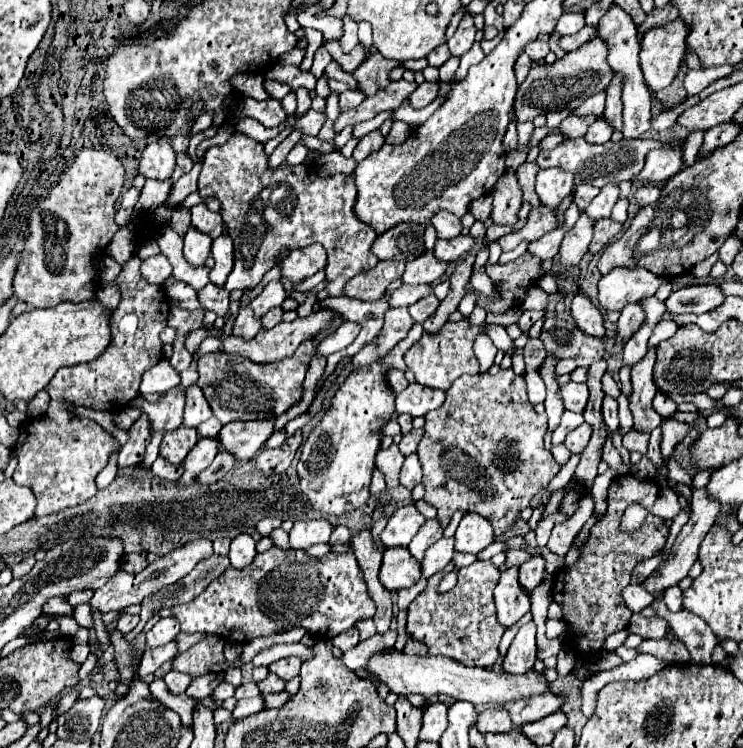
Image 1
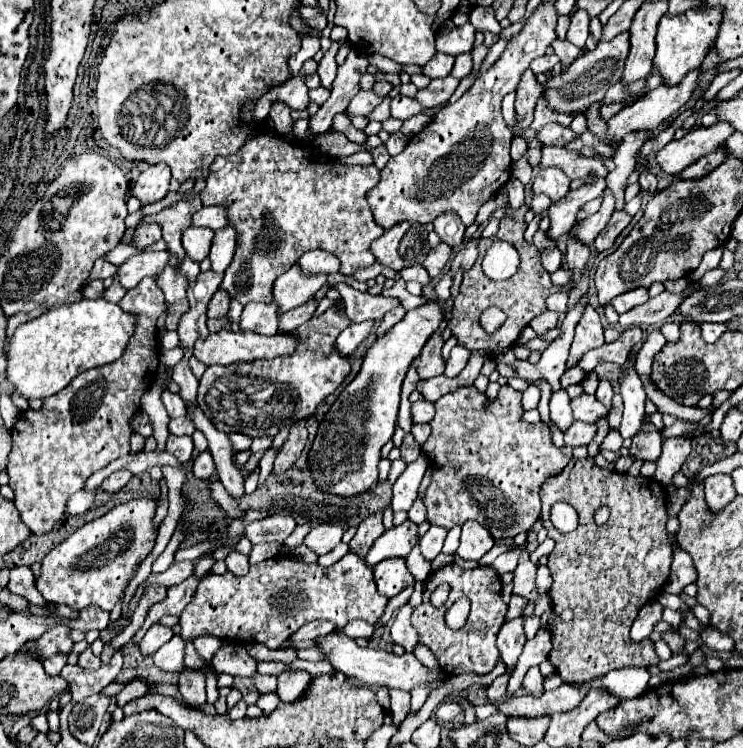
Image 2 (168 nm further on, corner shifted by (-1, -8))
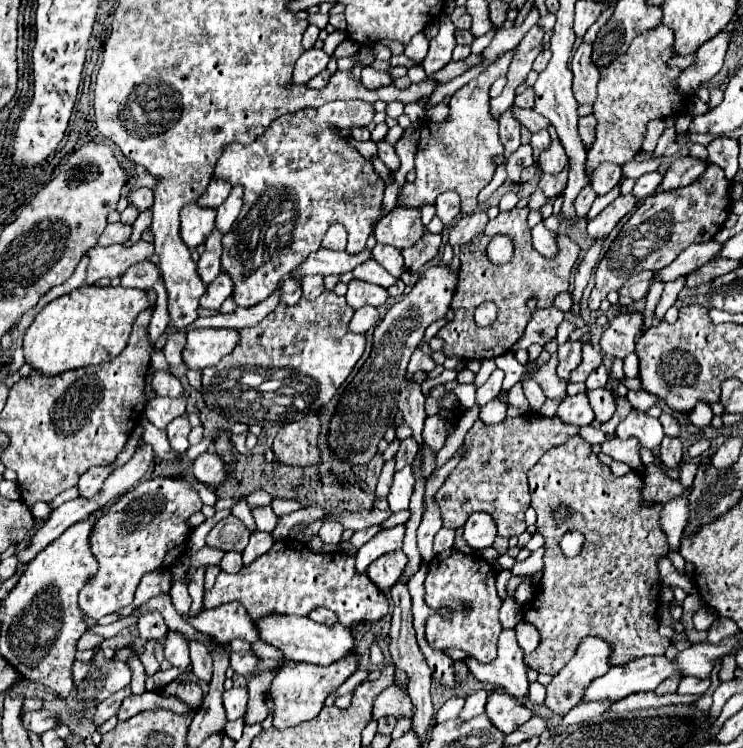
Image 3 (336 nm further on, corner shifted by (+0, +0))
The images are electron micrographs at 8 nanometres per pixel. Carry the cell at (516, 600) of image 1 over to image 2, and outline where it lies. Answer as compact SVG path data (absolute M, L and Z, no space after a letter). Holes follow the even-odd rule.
M523 618L507 620L503 622L499 634L497 634L497 648L501 652L501 660L507 668L513 668L517 664L517 658L523 650L525 634L523 634Z

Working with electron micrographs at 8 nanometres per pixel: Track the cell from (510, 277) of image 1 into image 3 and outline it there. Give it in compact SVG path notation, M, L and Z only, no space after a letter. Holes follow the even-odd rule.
M514 208L508 212L500 212L498 218L490 220L476 238L472 238L468 244L462 246L458 286L450 302L450 308L454 310L454 318L436 334L436 338L444 340L442 352L446 356L460 356L466 360L486 360L486 358L496 358L496 356L506 354L522 338L526 324L532 318L532 310L526 306L526 300L530 296L536 296L538 308L550 308L554 304L554 296L568 290L570 272L580 256L580 246L572 242L568 236L558 234L556 258L544 258L532 246L530 228L526 224L528 212L530 212L528 208ZM498 234L508 236L514 244L514 255L511 261L502 266L492 264L486 254L490 240ZM482 302L494 302L498 306L496 322L486 328L476 326L472 318L474 310Z

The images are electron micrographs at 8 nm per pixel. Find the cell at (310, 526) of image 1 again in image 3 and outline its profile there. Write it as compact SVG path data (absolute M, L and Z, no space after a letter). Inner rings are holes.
M326 520L326 522L322 524L318 536L322 538L324 544L340 544L340 540L342 540L342 532L344 532L344 528L342 528L340 522Z

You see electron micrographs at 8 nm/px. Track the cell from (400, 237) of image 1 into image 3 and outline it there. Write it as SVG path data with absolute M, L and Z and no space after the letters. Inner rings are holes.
M396 206L382 220L378 220L374 228L374 236L378 242L390 244L398 250L416 244L422 234L424 228L420 222L420 210L410 206Z

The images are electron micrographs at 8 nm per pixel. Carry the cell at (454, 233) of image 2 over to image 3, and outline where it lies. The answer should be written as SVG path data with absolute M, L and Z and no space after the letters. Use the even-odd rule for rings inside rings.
M452 190L440 194L434 202L436 206L436 216L446 224L446 226L452 226L454 224L454 218L460 214L460 196Z

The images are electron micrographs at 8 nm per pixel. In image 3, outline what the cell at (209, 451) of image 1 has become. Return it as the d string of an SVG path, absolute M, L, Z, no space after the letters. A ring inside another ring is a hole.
M204 452L194 460L192 466L192 474L198 482L202 482L204 486L216 488L226 480L226 468L224 462L220 460L218 454L214 452Z

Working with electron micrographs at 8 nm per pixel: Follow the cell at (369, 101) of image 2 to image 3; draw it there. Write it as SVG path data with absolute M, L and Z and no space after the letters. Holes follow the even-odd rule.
M366 66L366 68L362 70L360 80L362 80L362 84L364 84L366 88L370 88L370 90L376 90L376 88L382 88L382 86L388 86L388 84L394 82L388 72L380 72L380 70L374 70L374 68L370 68L370 66Z

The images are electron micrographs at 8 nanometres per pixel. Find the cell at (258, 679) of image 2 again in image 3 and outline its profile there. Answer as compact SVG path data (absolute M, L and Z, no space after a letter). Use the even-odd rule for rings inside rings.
M232 652L230 654L230 666L238 674L252 674L258 668L258 658L252 652Z

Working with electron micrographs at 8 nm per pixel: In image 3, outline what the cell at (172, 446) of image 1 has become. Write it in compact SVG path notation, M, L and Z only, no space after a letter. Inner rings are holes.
M182 414L182 416L178 416L178 418L174 418L170 424L168 424L168 428L166 428L166 432L168 432L168 442L170 442L170 446L172 446L172 450L174 452L186 452L188 450L188 434L190 434L190 430L192 430L192 426L190 426L190 422L188 422L188 414Z

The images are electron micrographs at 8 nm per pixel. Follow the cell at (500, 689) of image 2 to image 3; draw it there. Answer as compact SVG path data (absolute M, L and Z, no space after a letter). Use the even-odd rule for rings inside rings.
M478 690L478 692L470 694L470 696L466 698L466 704L464 704L458 720L468 722L468 720L484 714L484 704L486 704L486 702L488 702L488 692L486 692L486 690Z

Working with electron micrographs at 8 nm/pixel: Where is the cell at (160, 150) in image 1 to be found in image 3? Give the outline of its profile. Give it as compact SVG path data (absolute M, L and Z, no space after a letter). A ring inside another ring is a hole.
M142 188L142 190L136 190L130 194L130 200L132 204L138 208L138 212L144 212L144 210L150 210L152 204L154 204L154 194L152 190L148 188Z

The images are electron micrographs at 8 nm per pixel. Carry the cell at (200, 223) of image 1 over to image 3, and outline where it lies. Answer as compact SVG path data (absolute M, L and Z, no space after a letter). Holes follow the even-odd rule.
M212 176L212 180L210 180L206 192L200 196L198 204L200 204L200 206L206 206L206 208L218 208L218 206L228 198L228 192L230 192L230 190L232 190L230 182Z

